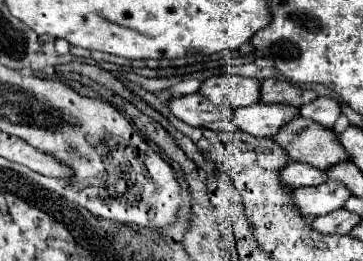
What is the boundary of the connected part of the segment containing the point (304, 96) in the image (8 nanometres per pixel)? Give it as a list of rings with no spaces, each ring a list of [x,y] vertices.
[[[265,79],[261,85],[261,101],[263,103],[287,103],[293,107],[301,107],[317,97],[311,89],[301,89],[289,81],[281,79]]]

